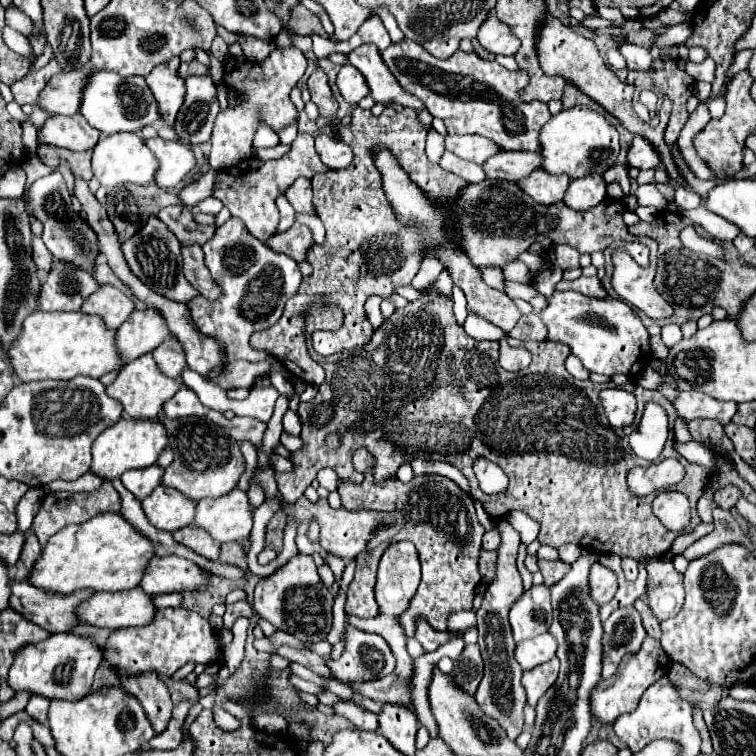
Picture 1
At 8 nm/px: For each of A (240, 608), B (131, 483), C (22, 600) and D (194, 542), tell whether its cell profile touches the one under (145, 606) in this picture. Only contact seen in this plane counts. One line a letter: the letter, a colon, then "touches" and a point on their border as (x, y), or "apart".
A: apart
B: apart
C: touches (79, 606)
D: apart

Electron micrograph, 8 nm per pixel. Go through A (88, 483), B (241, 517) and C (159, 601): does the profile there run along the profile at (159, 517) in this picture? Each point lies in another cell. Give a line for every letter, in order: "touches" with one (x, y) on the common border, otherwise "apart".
A: apart
B: touches (194, 512)
C: apart

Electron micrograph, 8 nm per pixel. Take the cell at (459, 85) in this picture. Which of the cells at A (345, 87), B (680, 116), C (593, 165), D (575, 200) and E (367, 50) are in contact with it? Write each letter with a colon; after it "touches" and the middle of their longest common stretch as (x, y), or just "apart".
A: apart
B: apart
C: touches (539, 132)
D: apart
E: touches (400, 84)

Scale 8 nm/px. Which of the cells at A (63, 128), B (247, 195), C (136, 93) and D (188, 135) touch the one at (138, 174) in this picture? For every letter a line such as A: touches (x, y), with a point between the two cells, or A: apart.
A: touches (96, 142)
B: apart
C: touches (122, 131)
D: apart

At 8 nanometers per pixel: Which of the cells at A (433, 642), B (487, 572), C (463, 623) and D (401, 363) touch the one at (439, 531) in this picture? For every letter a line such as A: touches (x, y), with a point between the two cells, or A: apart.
A: touches (427, 624)
B: touches (478, 568)
C: touches (455, 612)
D: touches (381, 480)

